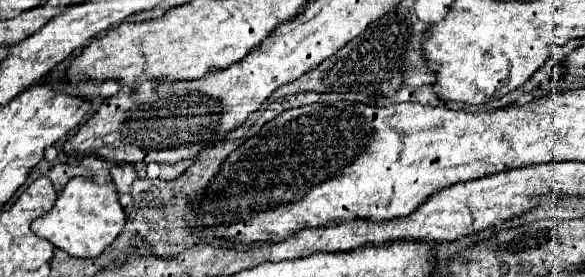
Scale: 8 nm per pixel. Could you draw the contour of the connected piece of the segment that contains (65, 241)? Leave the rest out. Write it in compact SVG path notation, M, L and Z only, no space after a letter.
M77 176L67 182L53 208L31 224L31 230L37 236L49 240L55 248L65 250L69 256L97 258L107 246L111 246L111 242L117 238L123 226L125 226L125 212L117 200L115 186L111 182L109 186L95 184L83 176Z

